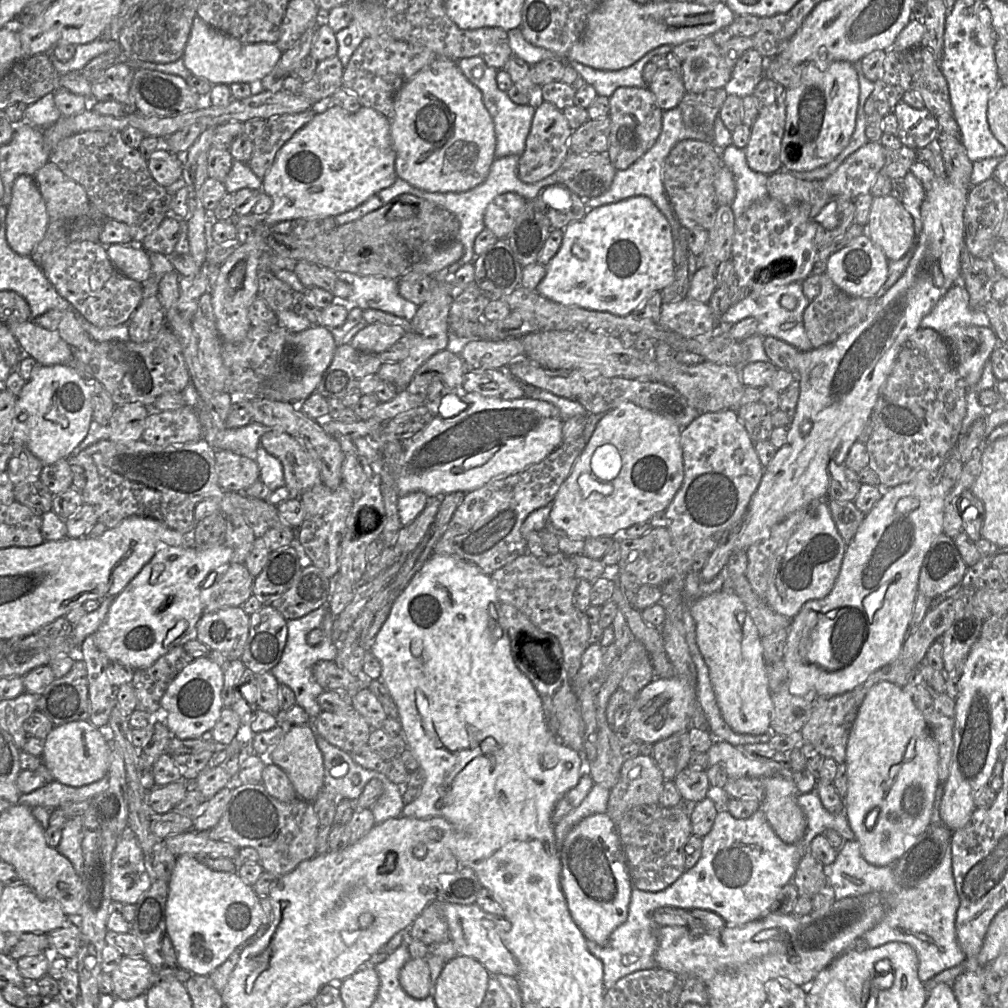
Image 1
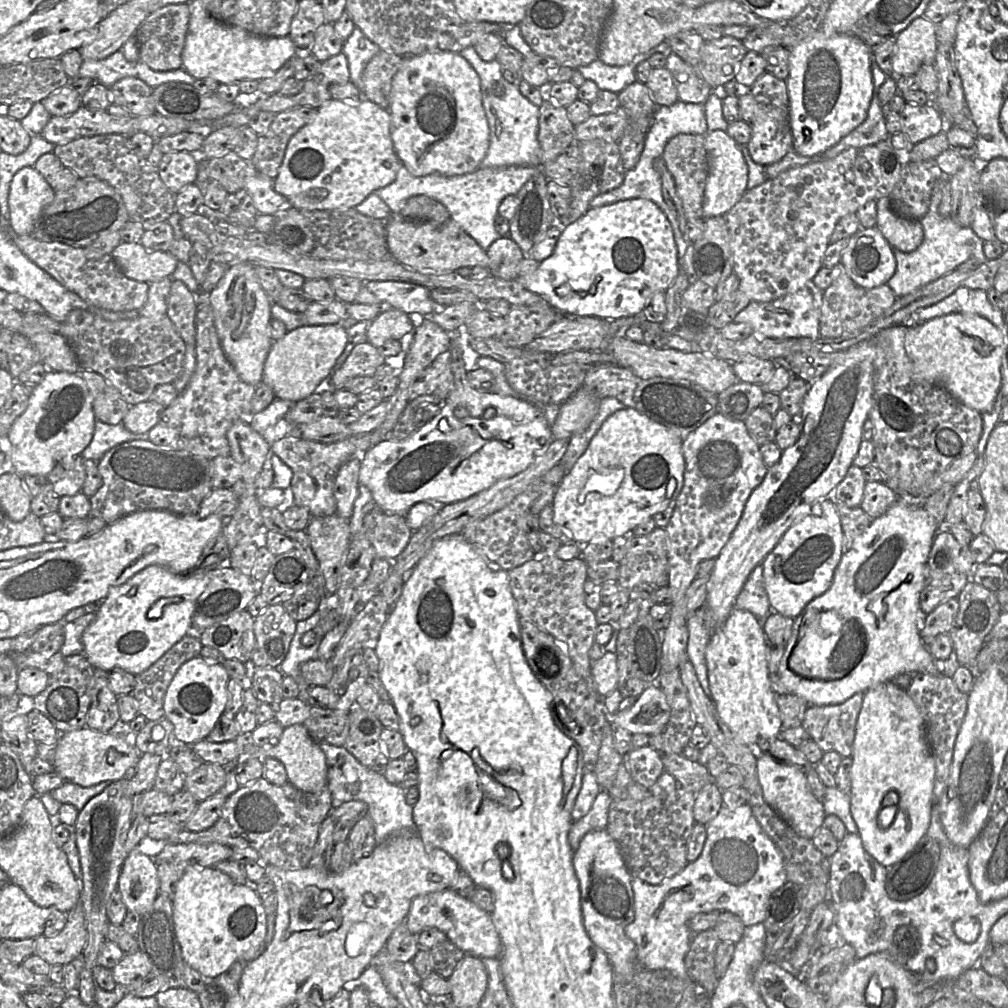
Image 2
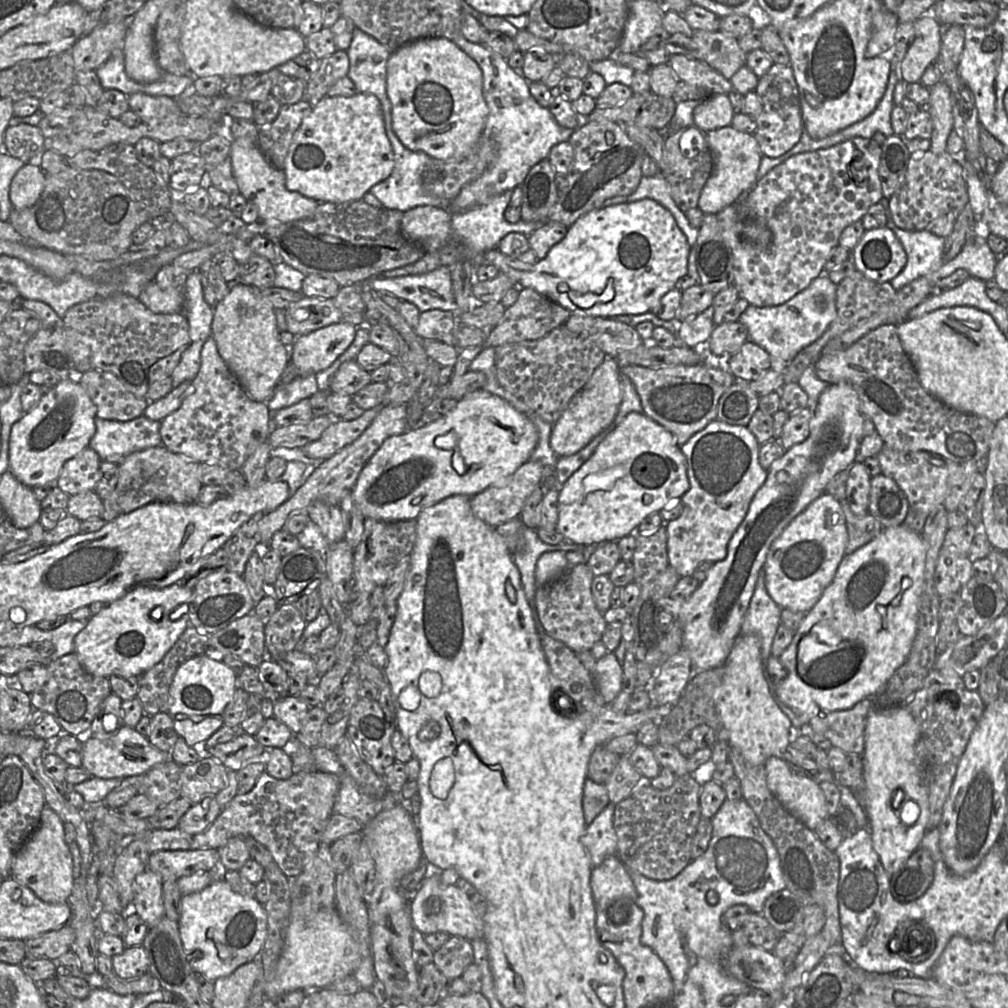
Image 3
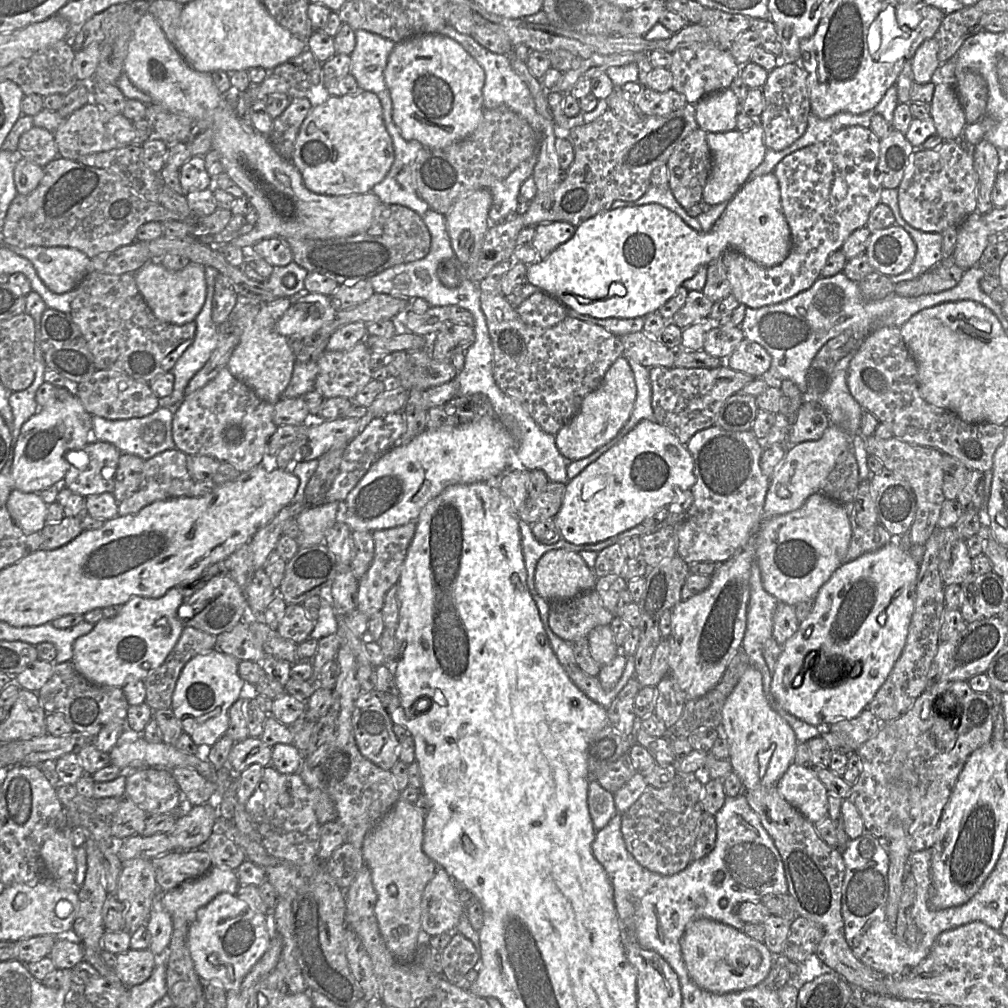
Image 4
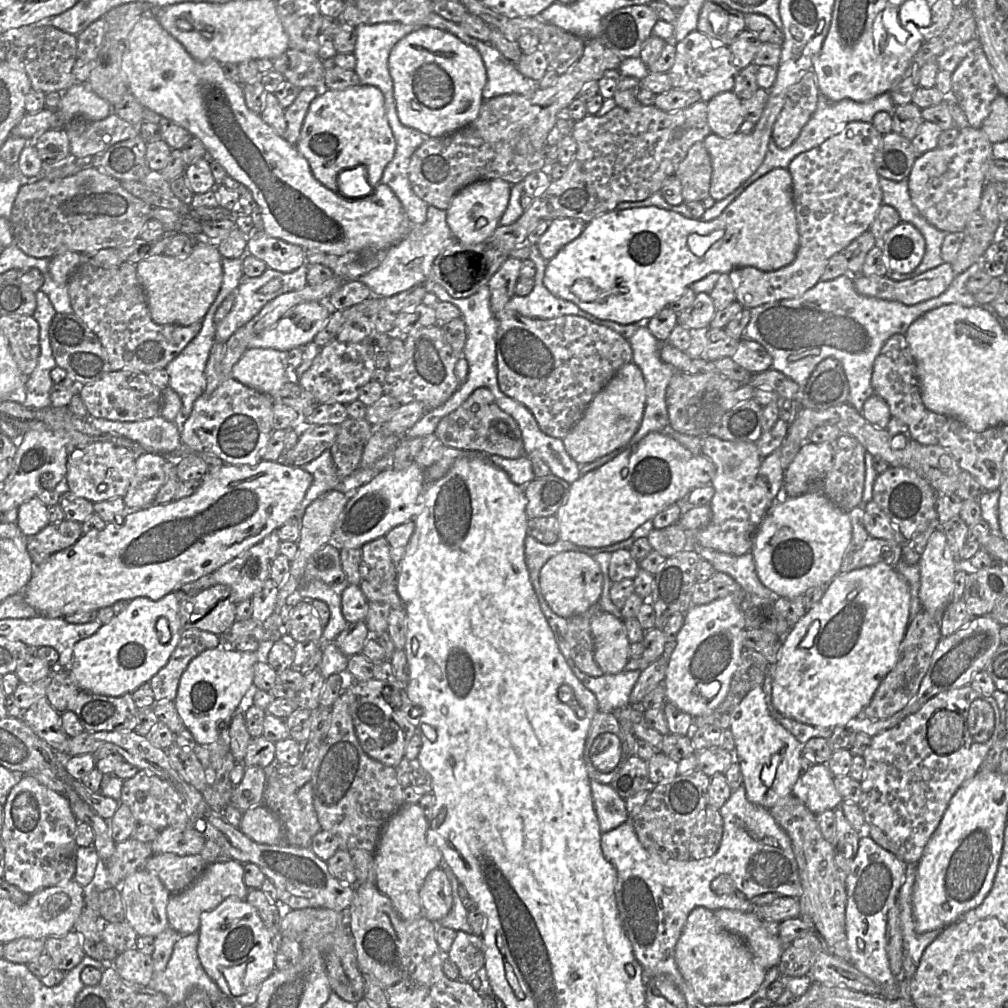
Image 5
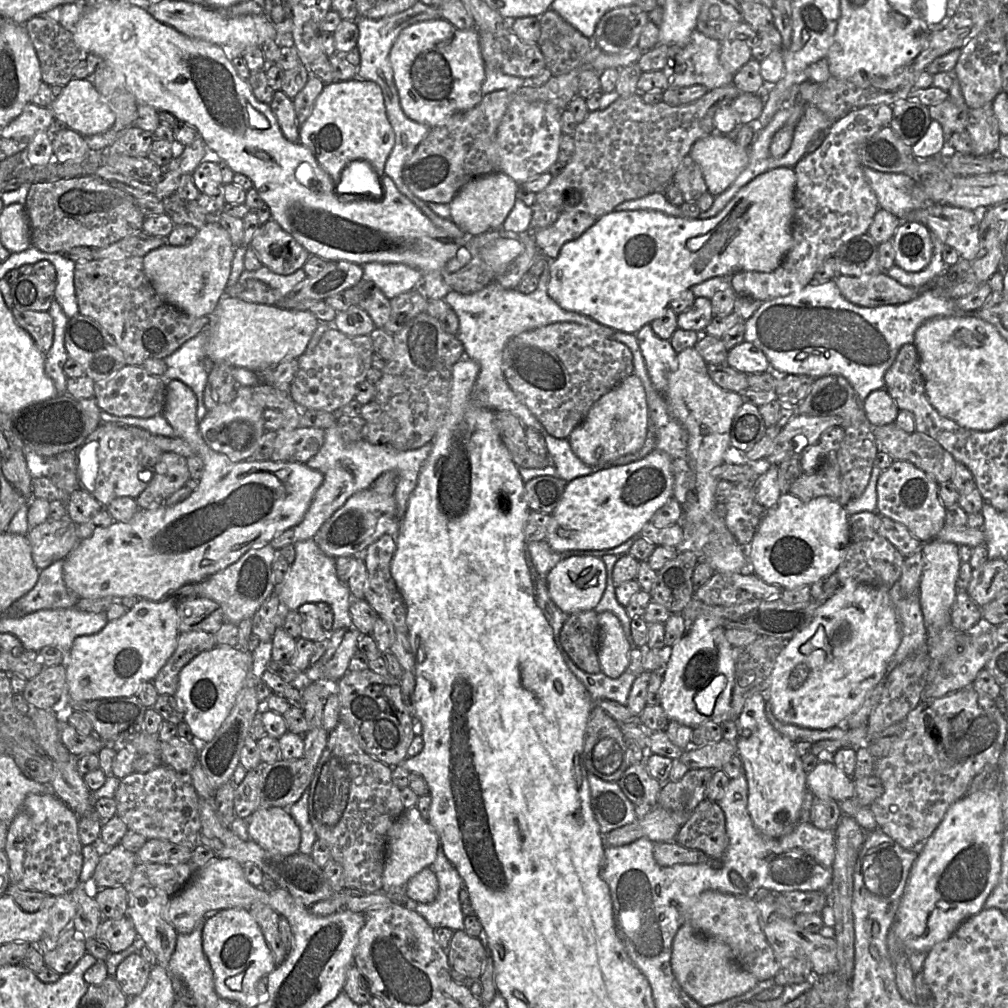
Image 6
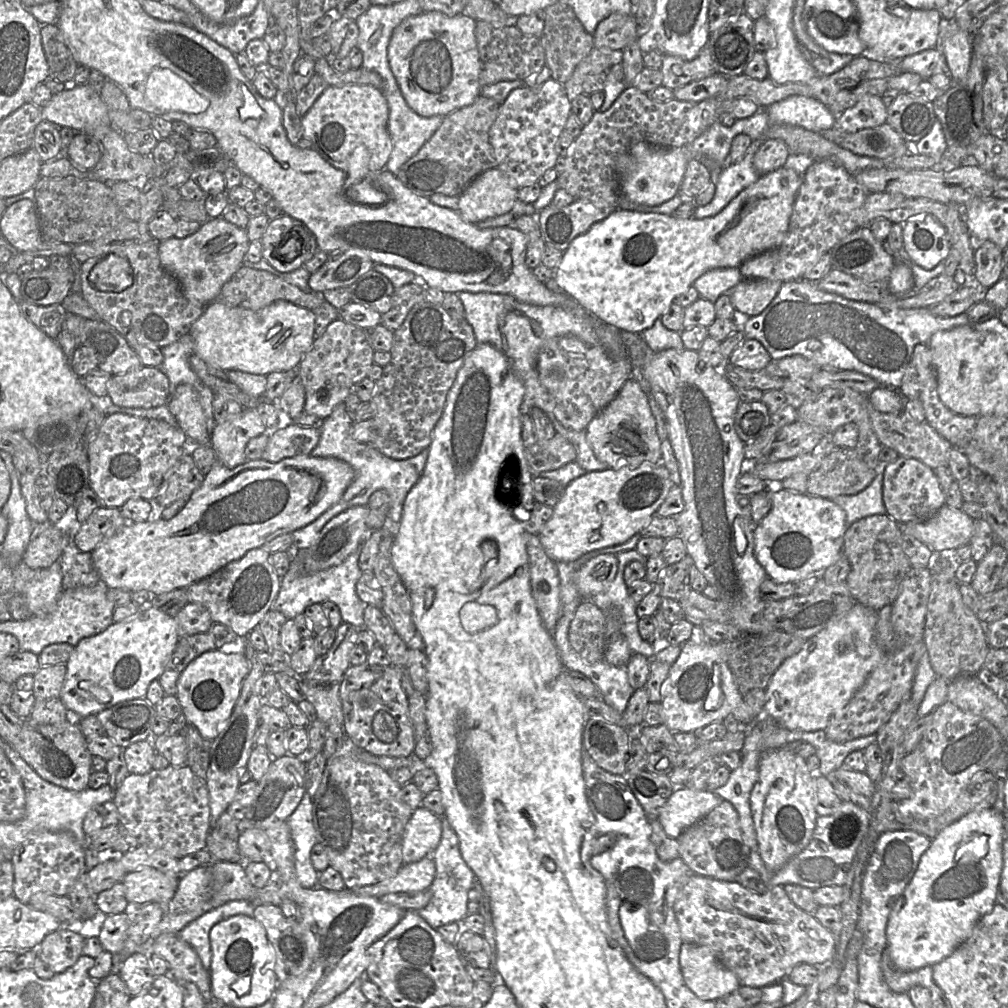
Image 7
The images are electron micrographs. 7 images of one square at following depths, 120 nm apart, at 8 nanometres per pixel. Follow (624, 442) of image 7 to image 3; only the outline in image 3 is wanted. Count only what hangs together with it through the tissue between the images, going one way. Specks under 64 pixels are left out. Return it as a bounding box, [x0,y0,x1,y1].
[549,357,621,457]

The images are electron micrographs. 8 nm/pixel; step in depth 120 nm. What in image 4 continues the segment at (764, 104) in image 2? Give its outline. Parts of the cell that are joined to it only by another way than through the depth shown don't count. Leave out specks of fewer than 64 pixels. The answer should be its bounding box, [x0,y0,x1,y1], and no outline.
[760,62,811,150]

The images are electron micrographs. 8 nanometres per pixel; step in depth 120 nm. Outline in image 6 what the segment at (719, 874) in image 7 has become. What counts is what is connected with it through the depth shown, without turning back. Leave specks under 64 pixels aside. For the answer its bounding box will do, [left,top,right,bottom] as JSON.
[675,800,729,861]

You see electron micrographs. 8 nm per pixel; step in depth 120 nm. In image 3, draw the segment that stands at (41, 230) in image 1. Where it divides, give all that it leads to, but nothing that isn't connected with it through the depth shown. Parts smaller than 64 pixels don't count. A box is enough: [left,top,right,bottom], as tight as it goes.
[11,163,45,210]

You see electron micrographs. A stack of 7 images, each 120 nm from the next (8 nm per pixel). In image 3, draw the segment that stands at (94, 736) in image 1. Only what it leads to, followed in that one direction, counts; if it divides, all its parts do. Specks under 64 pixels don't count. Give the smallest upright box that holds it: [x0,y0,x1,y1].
[81,726,170,779]

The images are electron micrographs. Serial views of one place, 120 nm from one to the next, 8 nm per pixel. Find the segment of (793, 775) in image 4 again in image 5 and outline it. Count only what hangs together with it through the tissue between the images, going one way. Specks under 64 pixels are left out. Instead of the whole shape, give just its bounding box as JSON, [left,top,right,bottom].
[791,764,843,815]

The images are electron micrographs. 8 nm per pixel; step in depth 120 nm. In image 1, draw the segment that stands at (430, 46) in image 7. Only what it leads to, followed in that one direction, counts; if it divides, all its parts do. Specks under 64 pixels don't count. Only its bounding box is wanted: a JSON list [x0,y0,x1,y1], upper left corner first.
[391,59,496,192]

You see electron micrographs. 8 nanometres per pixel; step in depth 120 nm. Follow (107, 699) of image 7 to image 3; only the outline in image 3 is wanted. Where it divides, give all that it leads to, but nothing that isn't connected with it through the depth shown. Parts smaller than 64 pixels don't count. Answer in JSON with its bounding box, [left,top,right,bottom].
[74,583,193,678]

